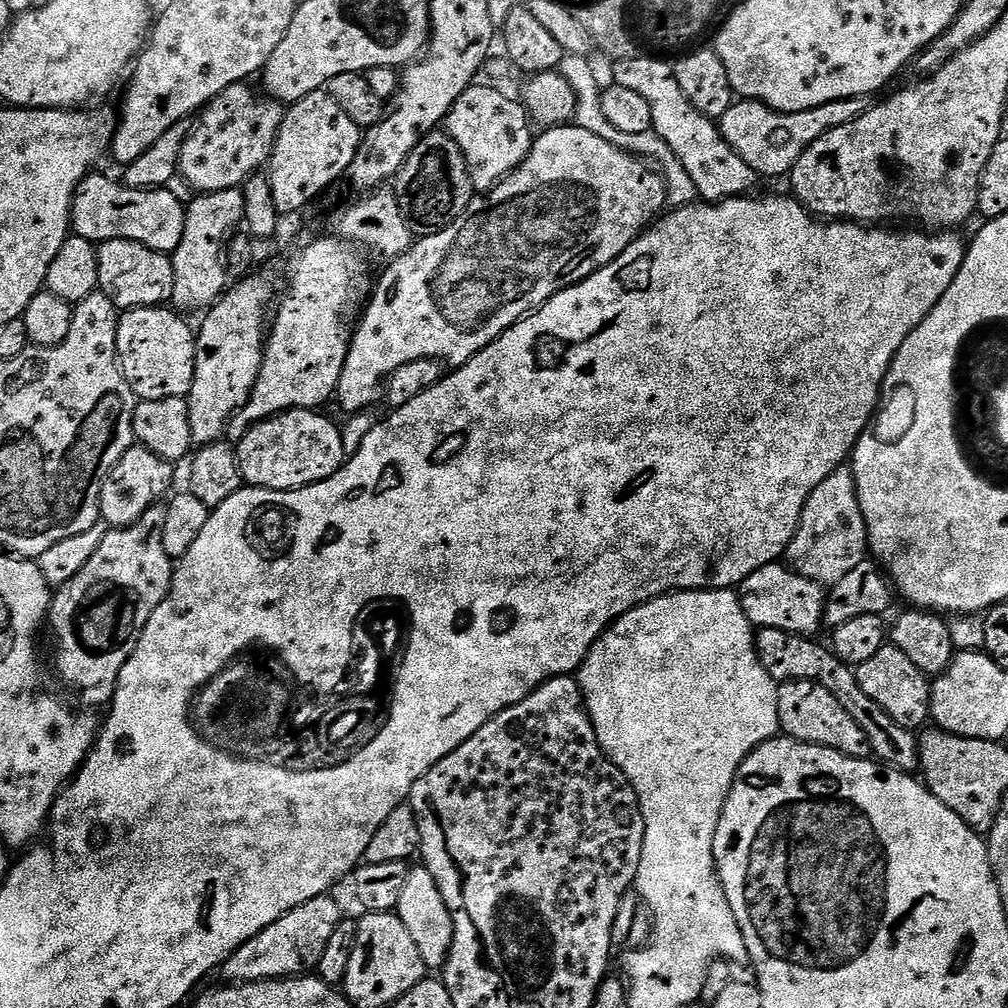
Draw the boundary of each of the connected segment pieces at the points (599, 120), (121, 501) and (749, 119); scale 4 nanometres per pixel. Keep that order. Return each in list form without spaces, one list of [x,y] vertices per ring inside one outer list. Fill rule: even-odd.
[[[568,54],[565,55],[564,61],[561,62],[558,69],[566,78],[566,82],[570,82],[576,95],[575,127],[590,130],[590,134],[598,134],[598,138],[606,138],[606,142],[618,146],[624,152],[629,152],[631,156],[638,156],[645,162],[651,162],[663,176],[664,185],[668,188],[667,203],[672,208],[684,208],[697,197],[694,181],[690,178],[690,174],[686,174],[686,166],[682,166],[682,162],[676,157],[674,150],[670,150],[670,146],[666,146],[666,142],[662,142],[658,133],[651,131],[630,134],[626,130],[618,130],[618,126],[614,126],[608,121],[606,114],[602,114],[602,98],[600,97],[602,84],[596,81],[596,72],[592,69],[591,62],[592,60],[587,56]]]
[[[139,446],[128,448],[126,454],[122,454],[120,461],[112,467],[110,474],[104,479],[100,495],[101,521],[107,524],[109,529],[129,528],[134,522],[138,522],[138,518],[142,518],[146,510],[161,503],[169,495],[172,468],[173,465],[169,461],[158,458],[158,454],[150,450]]]
[[[846,98],[838,102],[826,102],[826,106],[814,106],[814,110],[801,112],[779,112],[770,106],[760,104],[756,100],[737,99],[722,114],[718,122],[724,140],[754,170],[757,177],[784,176],[791,173],[792,168],[802,158],[802,154],[822,134],[834,130],[838,126],[846,126],[846,122],[854,122],[862,113],[868,111],[869,101],[864,98]]]

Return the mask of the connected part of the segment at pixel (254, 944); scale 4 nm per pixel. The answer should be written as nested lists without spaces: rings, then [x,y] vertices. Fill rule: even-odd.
[[[325,894],[310,898],[310,902],[302,902],[302,906],[294,906],[294,910],[282,914],[274,926],[266,926],[262,934],[254,934],[254,938],[238,946],[224,963],[222,975],[225,981],[249,984],[255,980],[279,980],[315,973],[322,962],[322,953],[342,919],[340,904],[334,897]]]

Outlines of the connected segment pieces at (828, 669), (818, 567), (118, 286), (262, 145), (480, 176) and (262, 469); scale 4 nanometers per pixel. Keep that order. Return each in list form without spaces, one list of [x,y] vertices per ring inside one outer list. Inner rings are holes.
[[[761,628],[756,632],[756,652],[760,656],[762,666],[766,666],[766,674],[778,682],[785,680],[801,680],[802,682],[814,682],[818,686],[826,686],[838,702],[846,709],[846,714],[862,726],[866,738],[870,738],[872,756],[879,763],[896,768],[900,772],[916,774],[920,772],[920,741],[917,733],[910,728],[898,726],[862,686],[858,686],[856,668],[853,665],[842,662],[832,653],[827,643],[819,644],[819,639],[810,636],[790,634],[786,630],[774,630],[773,628]]]
[[[841,466],[810,494],[798,522],[794,538],[784,549],[783,559],[793,572],[802,574],[814,582],[831,586],[842,582],[854,566],[858,566],[869,555],[868,531],[858,502],[856,479],[851,467]]]
[[[105,240],[96,249],[98,258],[98,288],[114,302],[118,310],[130,308],[159,308],[172,299],[174,266],[171,255],[150,250],[142,242]]]
[[[245,82],[222,90],[204,105],[198,116],[200,121],[191,125],[180,155],[179,175],[182,180],[184,176],[193,193],[240,188],[271,161],[286,108],[279,100],[256,93],[252,86]]]
[[[473,83],[460,95],[458,102],[454,102],[448,111],[446,131],[450,139],[458,142],[462,158],[466,158],[473,189],[477,193],[487,194],[497,188],[530,154],[534,125],[519,99],[511,100],[506,93],[480,83]]]
[[[295,408],[252,425],[235,445],[245,485],[292,492],[333,476],[346,459],[344,436],[339,426],[324,414],[311,408]]]

